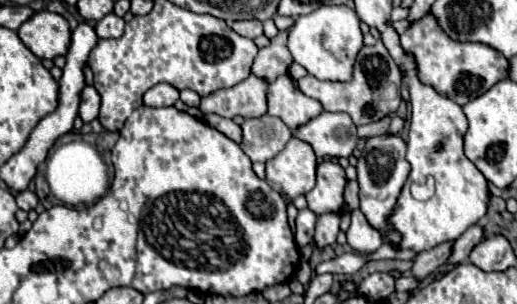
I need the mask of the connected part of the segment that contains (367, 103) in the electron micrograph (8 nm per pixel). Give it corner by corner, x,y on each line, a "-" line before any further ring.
377,41
371,47
361,47
357,53
357,63
353,65
353,77
349,83
337,83
337,81
321,81
313,75
305,75
299,79
299,89
311,97
317,99
325,111
343,111
349,113
355,125
365,125
383,119
385,115
391,115
397,111
401,103
401,73
391,59
389,51
381,41

